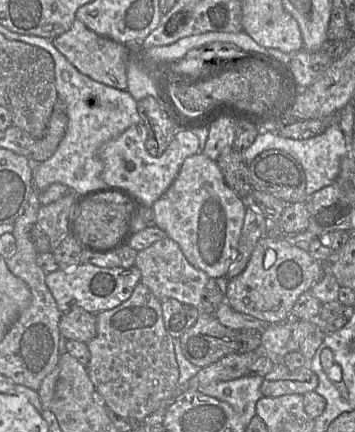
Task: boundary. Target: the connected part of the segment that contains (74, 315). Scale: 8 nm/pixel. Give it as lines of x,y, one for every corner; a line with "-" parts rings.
79,307
72,308
62,314
59,329
66,340
87,343
96,336
97,315

